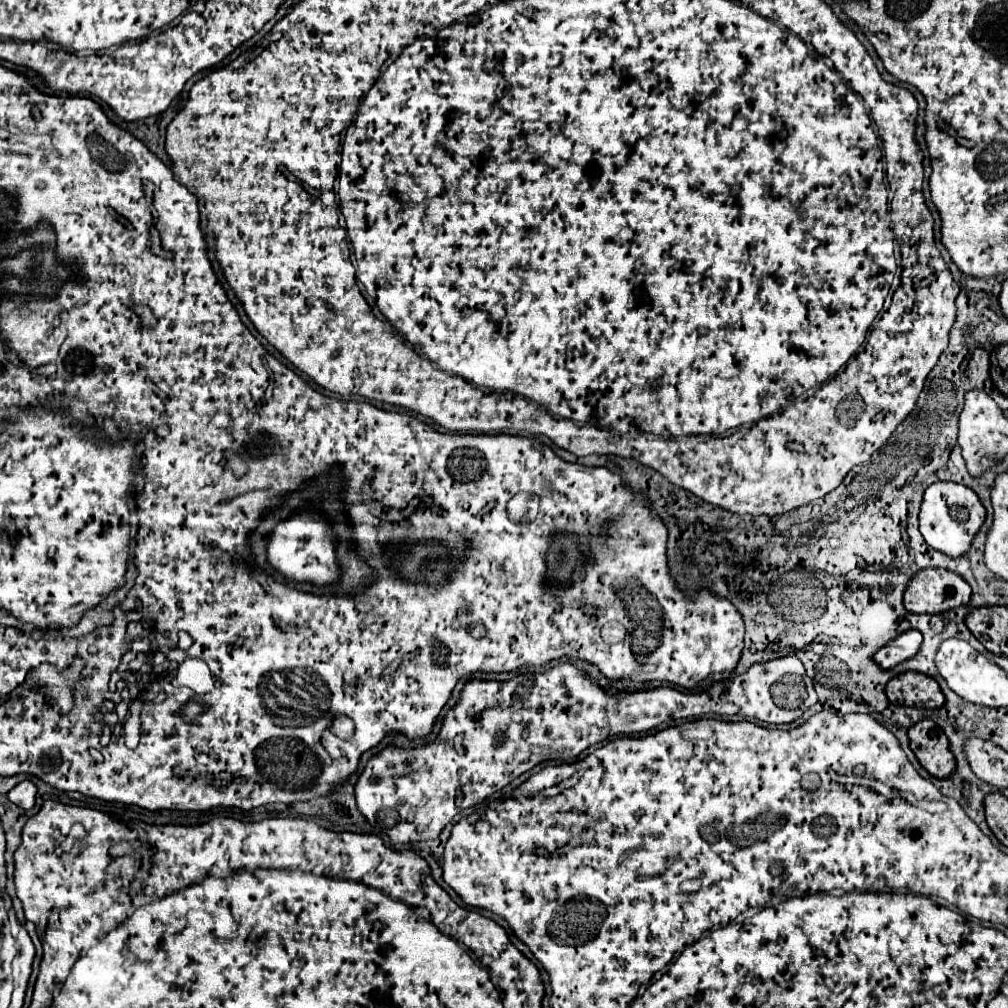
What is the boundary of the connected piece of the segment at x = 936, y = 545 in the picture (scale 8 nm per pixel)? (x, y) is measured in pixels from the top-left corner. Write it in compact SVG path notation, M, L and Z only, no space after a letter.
M937 481L925 489L919 511L919 531L929 547L949 557L961 557L967 553L983 521L985 521L985 507L981 505L977 493L973 493L973 489L969 489L967 485L953 481Z

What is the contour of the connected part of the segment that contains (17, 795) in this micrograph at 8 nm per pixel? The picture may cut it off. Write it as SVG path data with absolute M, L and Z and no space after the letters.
M23 781L19 783L15 789L9 791L9 801L15 803L21 809L31 809L35 805L35 795L37 795L37 787L31 781Z

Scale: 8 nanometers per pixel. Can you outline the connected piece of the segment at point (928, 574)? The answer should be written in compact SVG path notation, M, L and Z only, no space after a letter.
M921 569L905 589L903 605L909 613L943 613L965 607L971 599L969 583L949 569Z

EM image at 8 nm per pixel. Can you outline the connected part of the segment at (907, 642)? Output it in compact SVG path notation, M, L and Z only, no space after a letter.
M909 629L905 633L901 633L899 637L895 637L893 641L889 641L885 647L881 647L873 659L877 665L881 665L883 669L891 669L895 665L899 665L901 661L913 657L921 647L921 633L917 629Z

